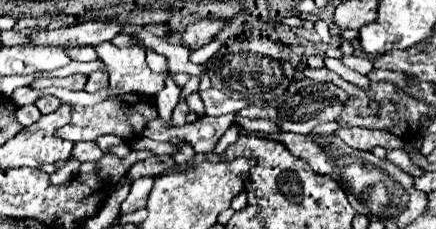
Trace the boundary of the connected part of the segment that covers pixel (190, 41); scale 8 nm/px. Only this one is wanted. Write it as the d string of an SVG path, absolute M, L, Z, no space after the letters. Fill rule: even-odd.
M206 18L202 22L196 22L196 24L190 24L184 32L184 44L188 48L200 48L204 44L208 44L212 40L212 36L224 28L226 20L216 20L216 18Z

